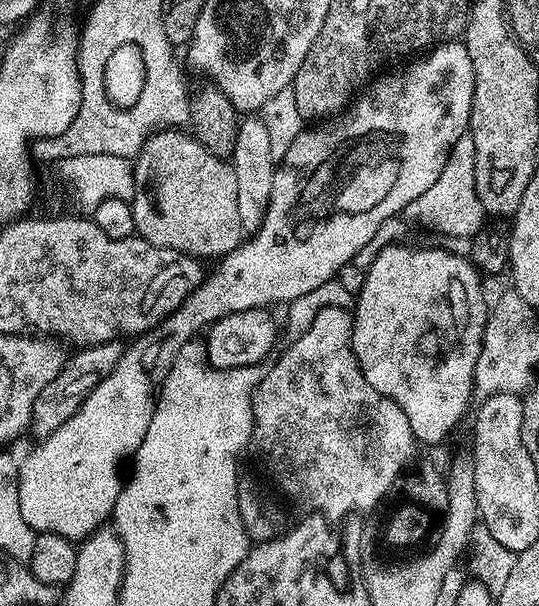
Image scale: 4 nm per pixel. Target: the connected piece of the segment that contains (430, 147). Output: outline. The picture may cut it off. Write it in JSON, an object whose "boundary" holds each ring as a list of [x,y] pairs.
{"boundary":[[[459,39],[444,41],[442,45],[435,46],[426,55],[420,56],[407,64],[411,63],[412,65],[407,65],[404,69],[397,70],[396,73],[384,72],[382,75],[376,76],[366,86],[365,91],[360,92],[346,109],[334,114],[330,119],[316,124],[314,127],[304,128],[303,132],[297,135],[297,139],[293,139],[293,147],[289,147],[289,151],[285,151],[282,161],[278,162],[275,170],[273,195],[269,199],[269,207],[265,211],[265,219],[259,230],[250,234],[234,251],[223,256],[216,264],[219,266],[212,273],[210,270],[204,276],[201,284],[180,303],[179,308],[174,309],[165,320],[148,329],[146,333],[138,334],[126,346],[121,359],[117,359],[113,371],[109,371],[109,375],[105,375],[105,379],[101,379],[101,383],[97,383],[97,387],[86,390],[75,414],[69,419],[65,419],[65,423],[61,423],[61,427],[57,427],[57,431],[53,431],[53,435],[42,438],[38,442],[39,446],[27,458],[22,458],[19,467],[21,515],[25,518],[25,523],[29,523],[29,527],[33,527],[36,533],[65,535],[71,541],[79,543],[90,537],[95,530],[104,528],[108,524],[109,518],[115,512],[119,492],[123,490],[125,484],[124,474],[119,474],[119,468],[122,467],[123,460],[126,457],[128,460],[141,447],[141,439],[145,439],[145,435],[149,431],[149,419],[153,419],[158,391],[162,387],[166,375],[169,374],[169,369],[173,367],[178,352],[185,344],[198,338],[204,330],[220,321],[225,315],[233,315],[237,311],[249,311],[250,309],[267,309],[272,307],[271,305],[277,304],[278,301],[292,303],[301,298],[301,295],[306,295],[309,291],[316,291],[317,287],[320,287],[326,281],[338,278],[341,267],[354,262],[357,253],[369,243],[381,223],[385,222],[385,219],[400,216],[403,209],[409,207],[409,203],[413,203],[413,199],[417,195],[429,191],[429,187],[433,187],[433,183],[437,183],[437,175],[441,175],[441,167],[445,167],[445,159],[449,159],[449,151],[453,147],[453,143],[457,143],[457,139],[465,136],[471,123],[473,63],[469,59],[469,51],[463,46],[462,40]]]}

